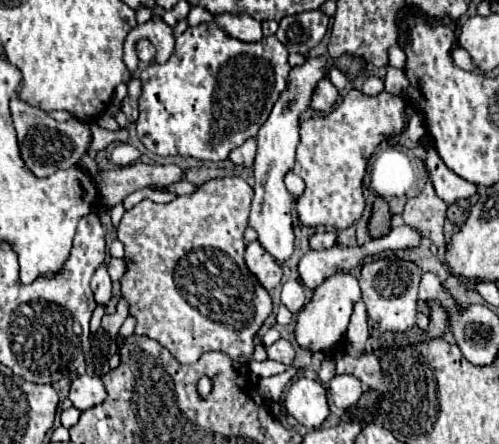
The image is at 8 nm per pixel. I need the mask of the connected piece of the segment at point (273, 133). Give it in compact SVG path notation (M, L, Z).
M325 57L319 59L307 59L305 65L293 67L289 73L289 85L281 93L279 101L275 103L269 119L261 125L257 133L257 157L253 163L255 169L255 197L251 205L249 215L249 227L253 227L259 235L259 243L263 249L279 263L285 265L285 261L293 253L293 229L291 229L291 205L293 195L287 191L283 177L295 163L295 149L299 145L299 115L305 111L305 107L311 101L311 93L319 79L325 77Z

